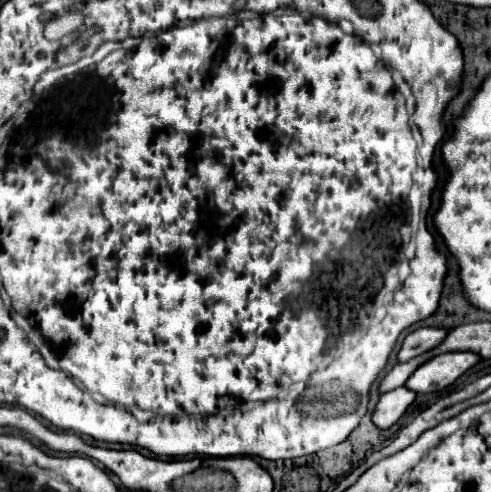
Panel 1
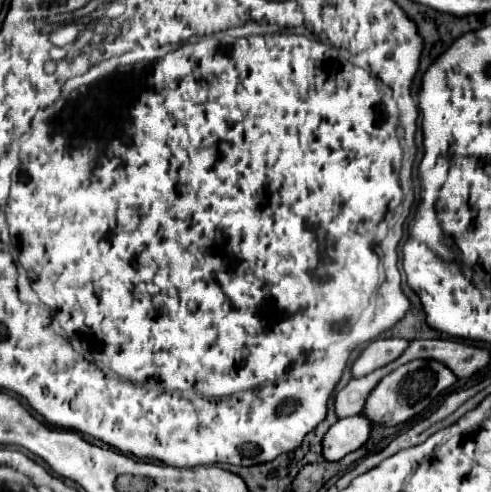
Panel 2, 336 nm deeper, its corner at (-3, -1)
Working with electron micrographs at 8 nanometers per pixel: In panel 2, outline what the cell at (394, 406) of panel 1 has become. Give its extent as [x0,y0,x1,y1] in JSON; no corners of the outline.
[323,414,373,460]

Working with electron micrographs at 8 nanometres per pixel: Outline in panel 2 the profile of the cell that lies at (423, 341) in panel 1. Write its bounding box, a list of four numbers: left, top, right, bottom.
[353,338,407,376]

